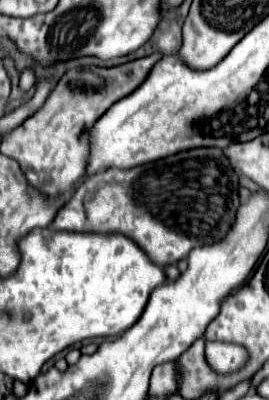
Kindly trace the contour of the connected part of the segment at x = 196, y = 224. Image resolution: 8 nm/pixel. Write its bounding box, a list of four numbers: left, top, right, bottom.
[52,148,240,266]

